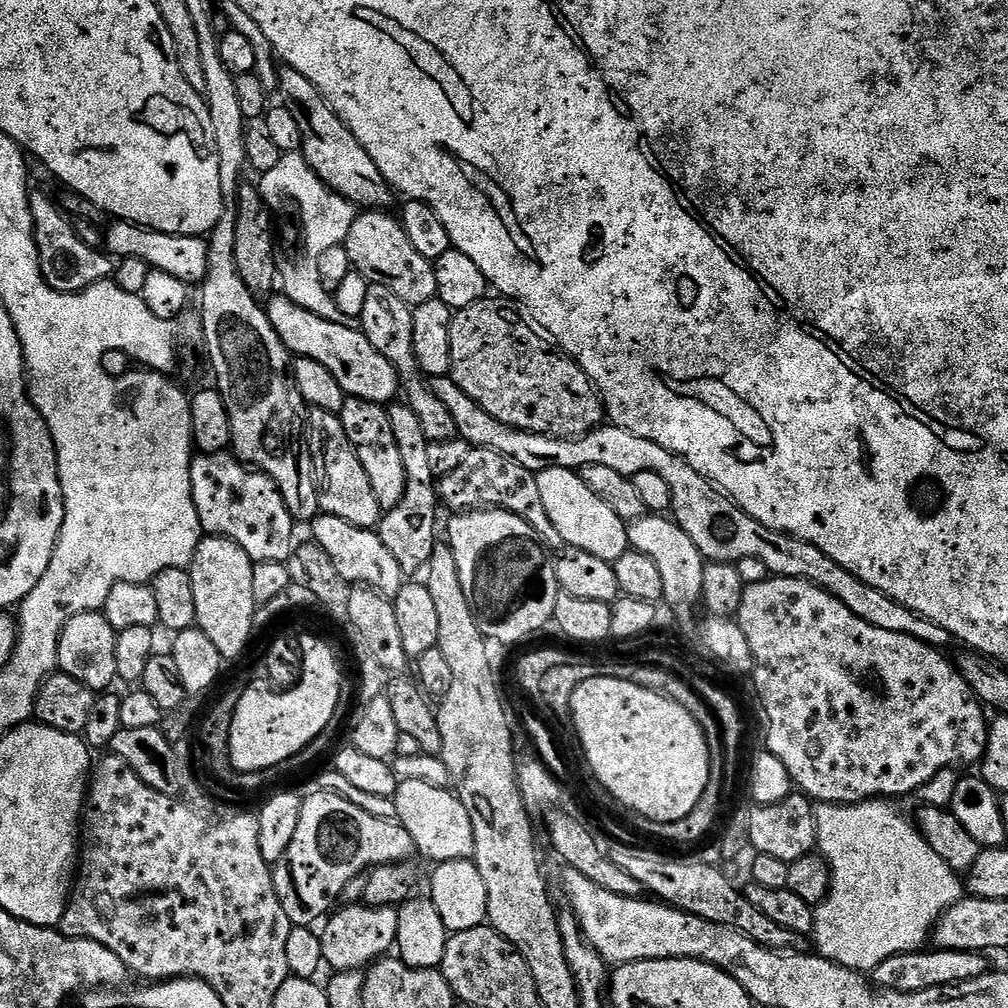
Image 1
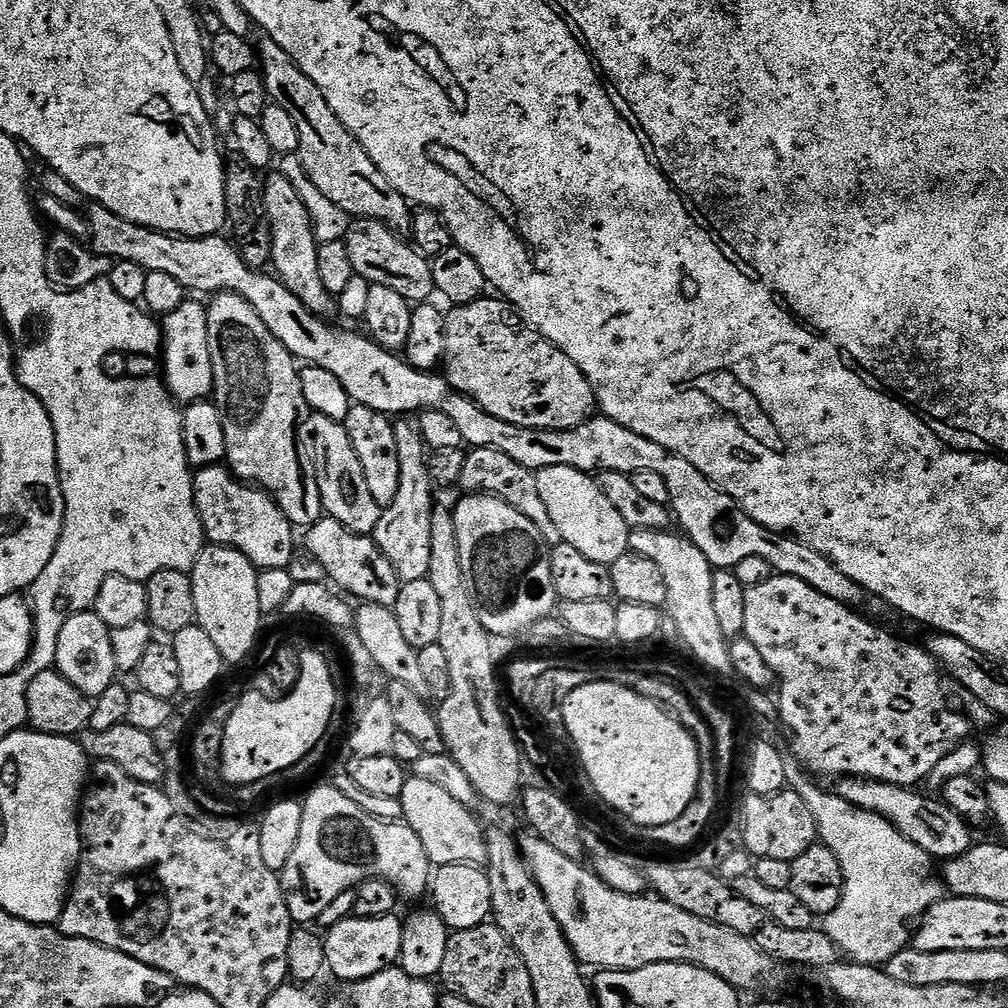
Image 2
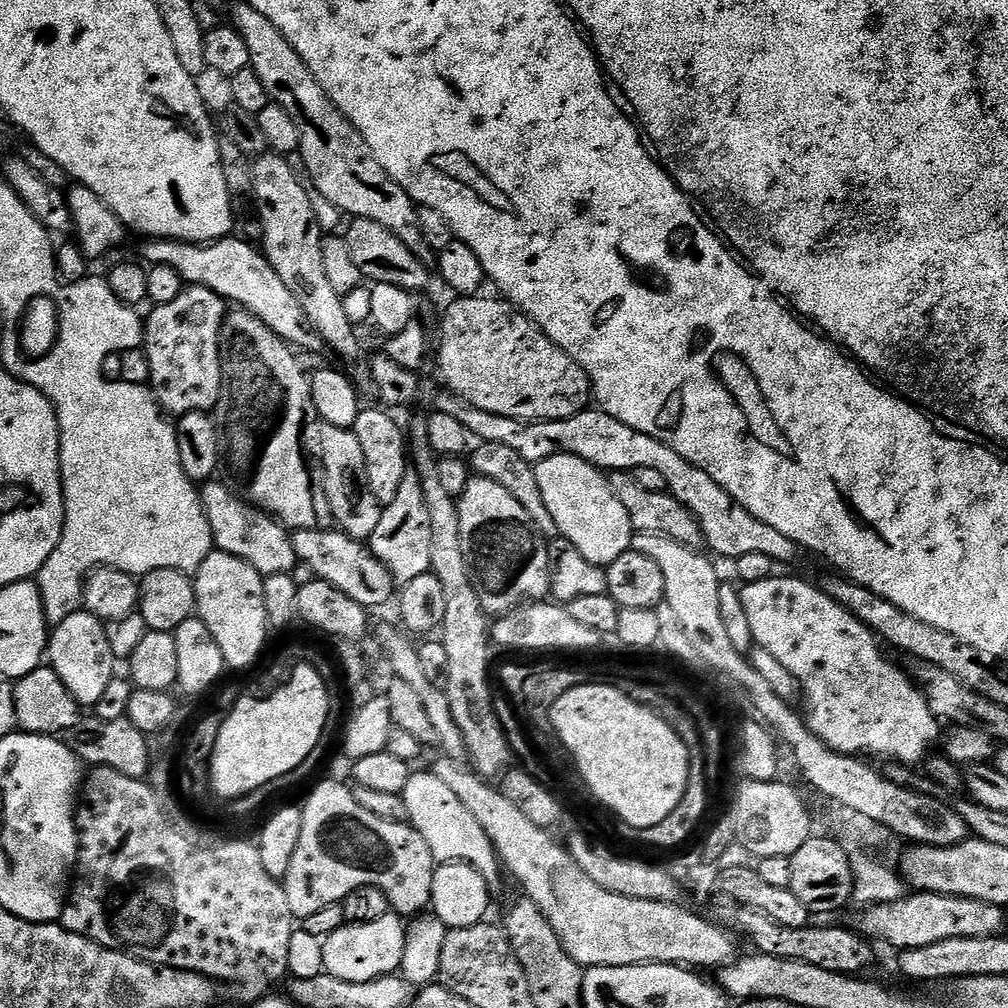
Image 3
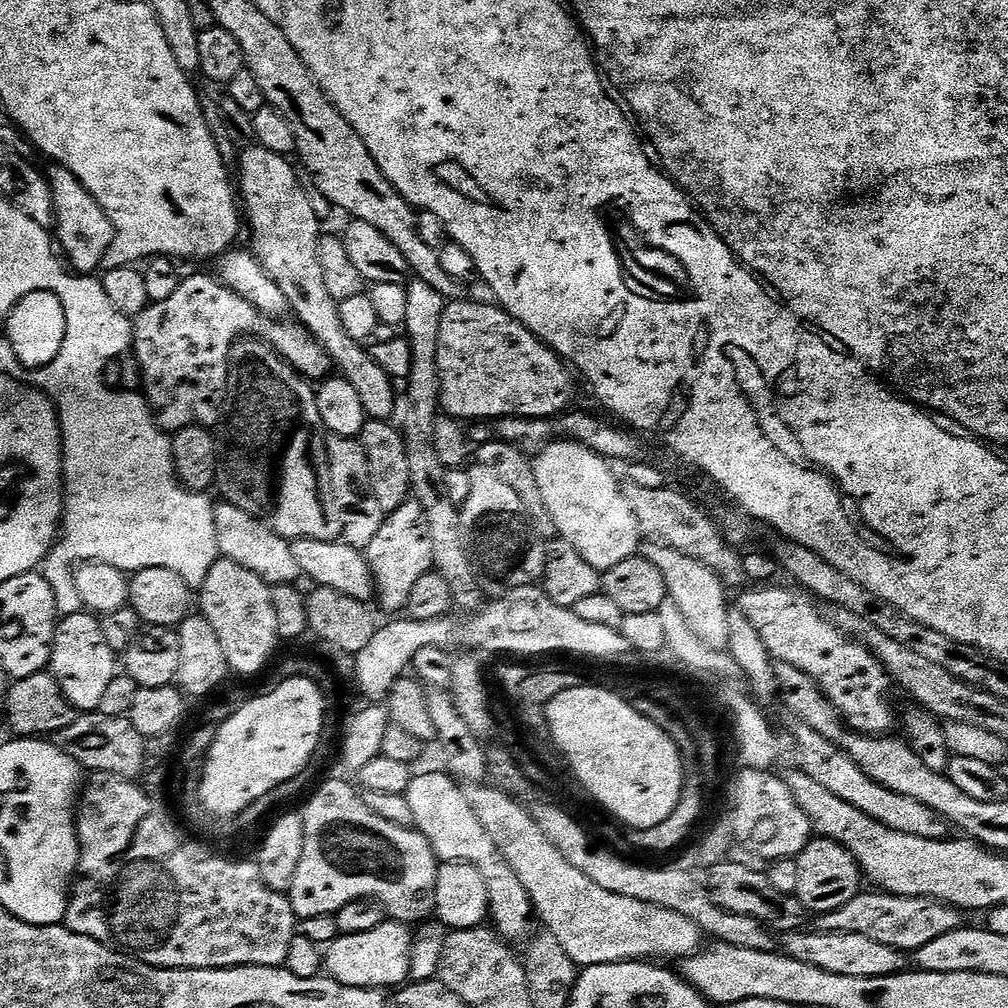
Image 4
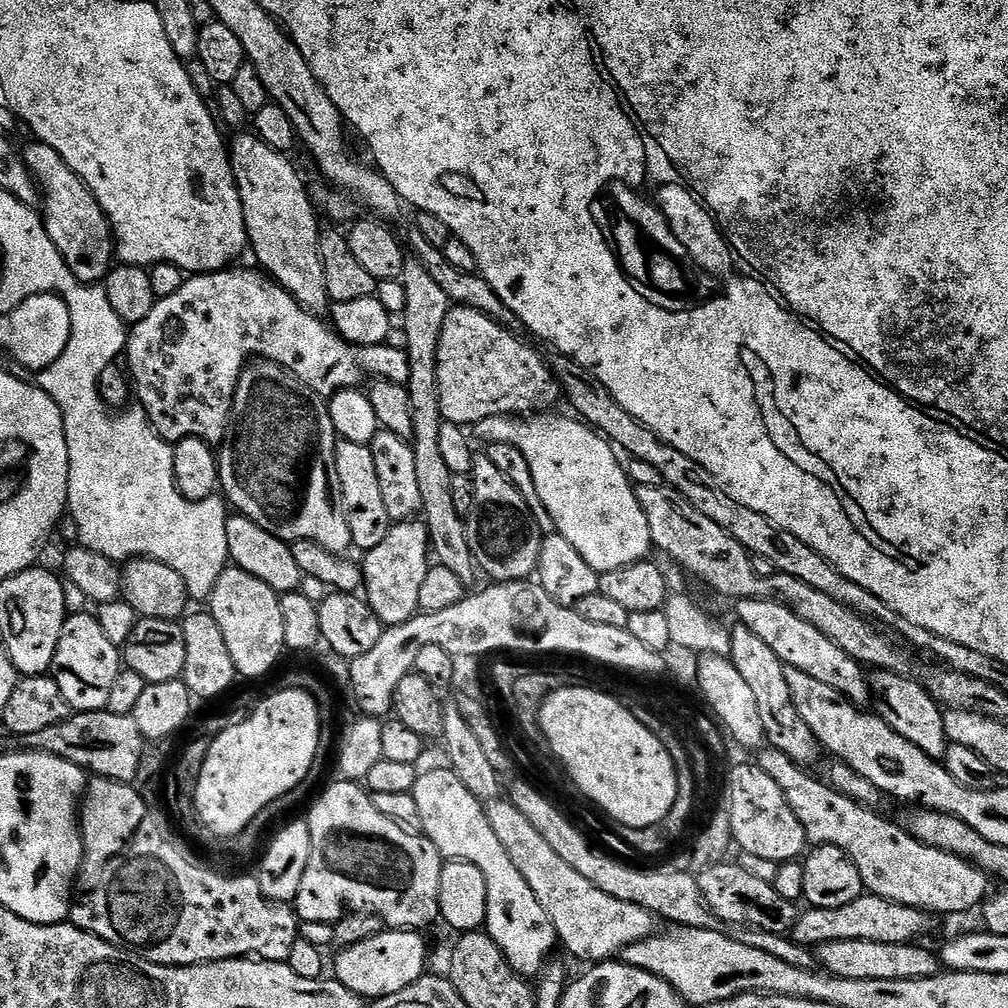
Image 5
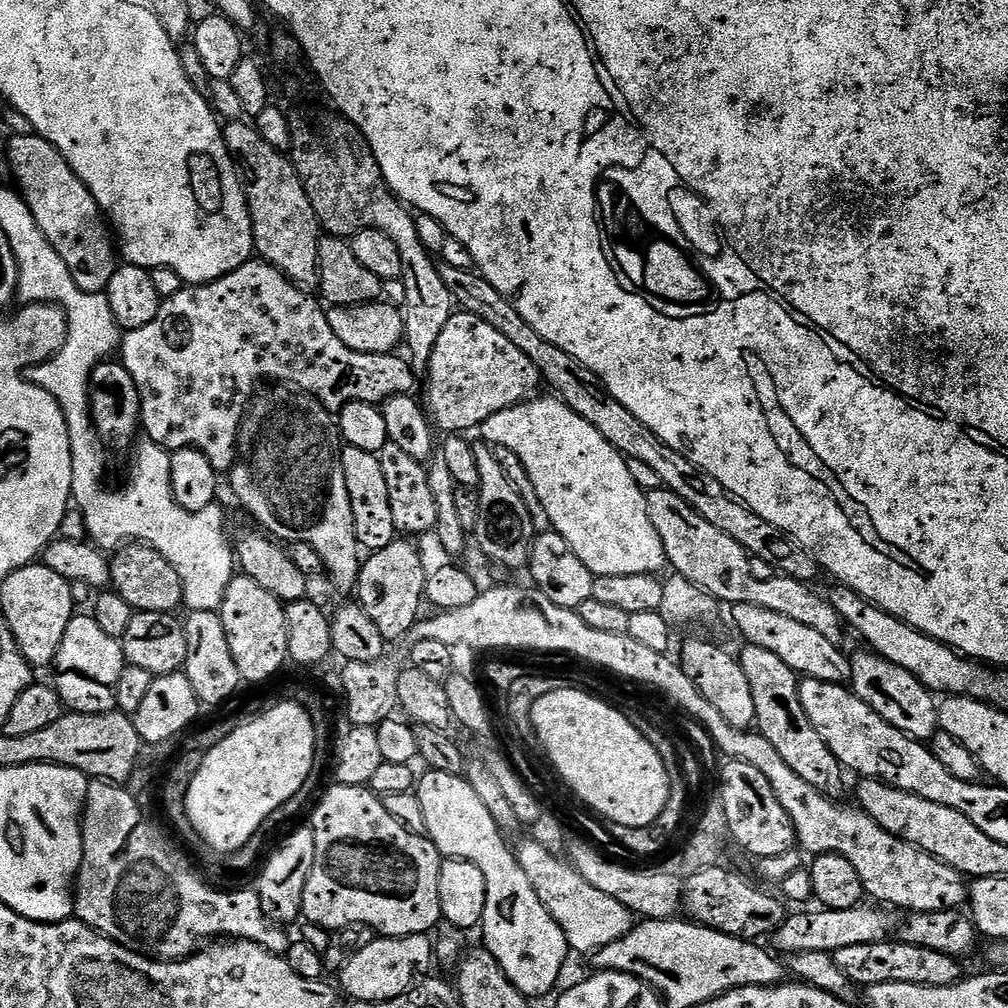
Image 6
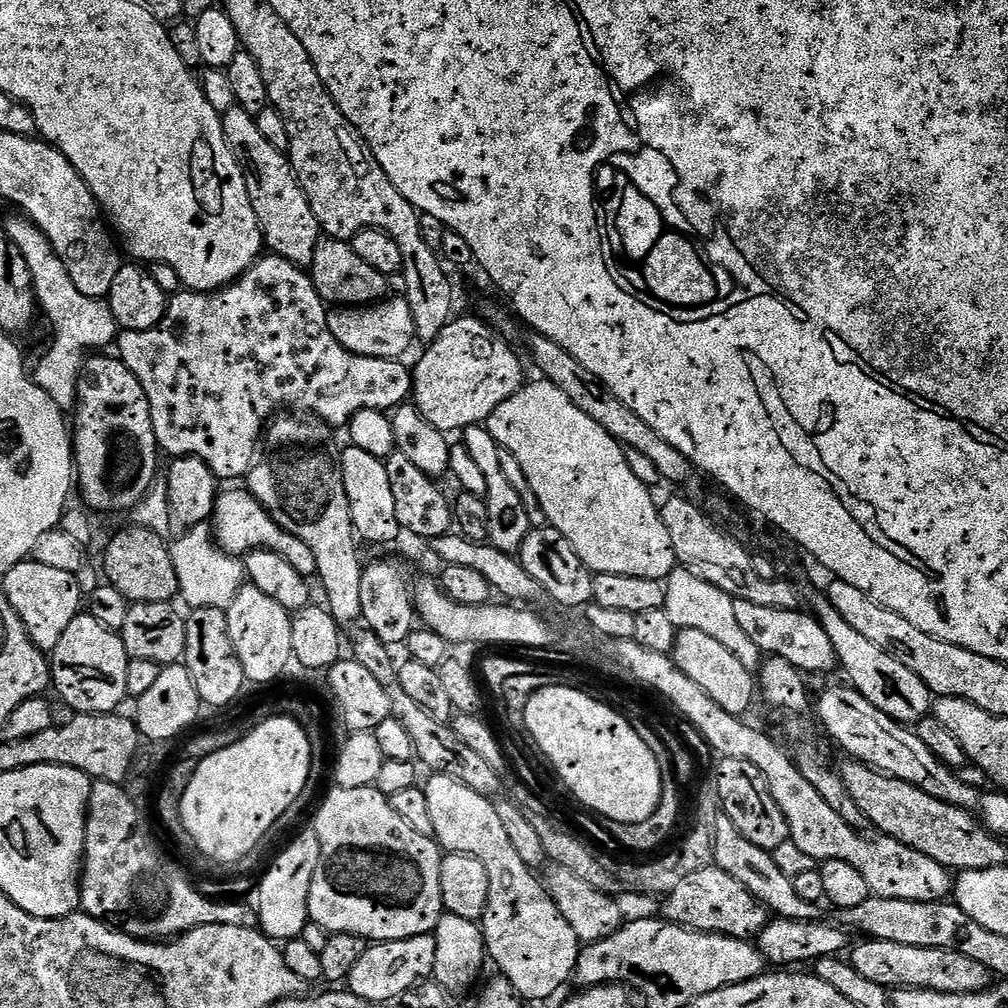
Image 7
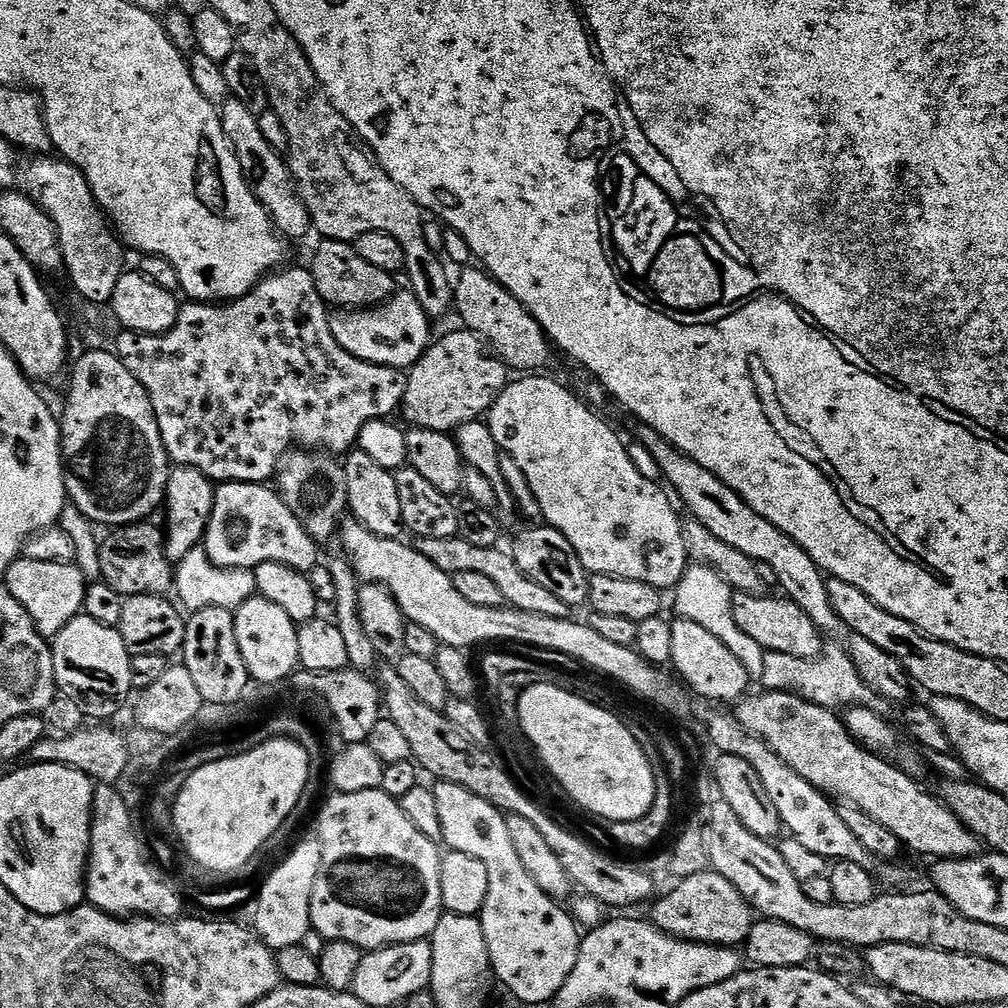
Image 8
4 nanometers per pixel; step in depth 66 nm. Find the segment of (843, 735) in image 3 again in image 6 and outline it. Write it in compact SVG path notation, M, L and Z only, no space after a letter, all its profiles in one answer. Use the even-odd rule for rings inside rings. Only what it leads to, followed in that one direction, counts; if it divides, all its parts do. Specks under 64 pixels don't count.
M733 604L730 612L747 643L762 646L762 650L774 650L774 654L778 654L778 658L801 677L831 684L844 684L851 677L852 662L847 655L844 657L845 649L822 638L818 630L810 630L810 626L802 626L802 622L794 622L794 618L786 618L783 614L774 614L774 610L762 610L762 606Z

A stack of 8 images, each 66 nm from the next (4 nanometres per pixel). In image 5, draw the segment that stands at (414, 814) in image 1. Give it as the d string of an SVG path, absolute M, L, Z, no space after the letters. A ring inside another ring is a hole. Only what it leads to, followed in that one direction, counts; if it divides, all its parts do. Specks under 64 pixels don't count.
M441 766L429 772L421 771L411 791L418 815L422 818L424 835L440 852L445 861L465 860L478 866L482 878L486 878L486 931L502 950L506 962L514 966L519 976L535 978L540 975L551 954L558 948L554 922L542 910L542 902L534 898L534 890L526 886L526 878L518 874L518 866L510 862L510 854L494 834L484 813L485 805L452 773L451 768Z

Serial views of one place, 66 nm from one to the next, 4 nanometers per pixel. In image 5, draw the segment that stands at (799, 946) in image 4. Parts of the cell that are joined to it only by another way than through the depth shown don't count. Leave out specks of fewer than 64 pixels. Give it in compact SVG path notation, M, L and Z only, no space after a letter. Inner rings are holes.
M847 940L846 942L826 942L815 949L819 967L838 978L858 978L874 982L894 982L895 980L917 980L938 976L942 971L939 955L923 948L923 943L895 944L894 942L866 942Z

